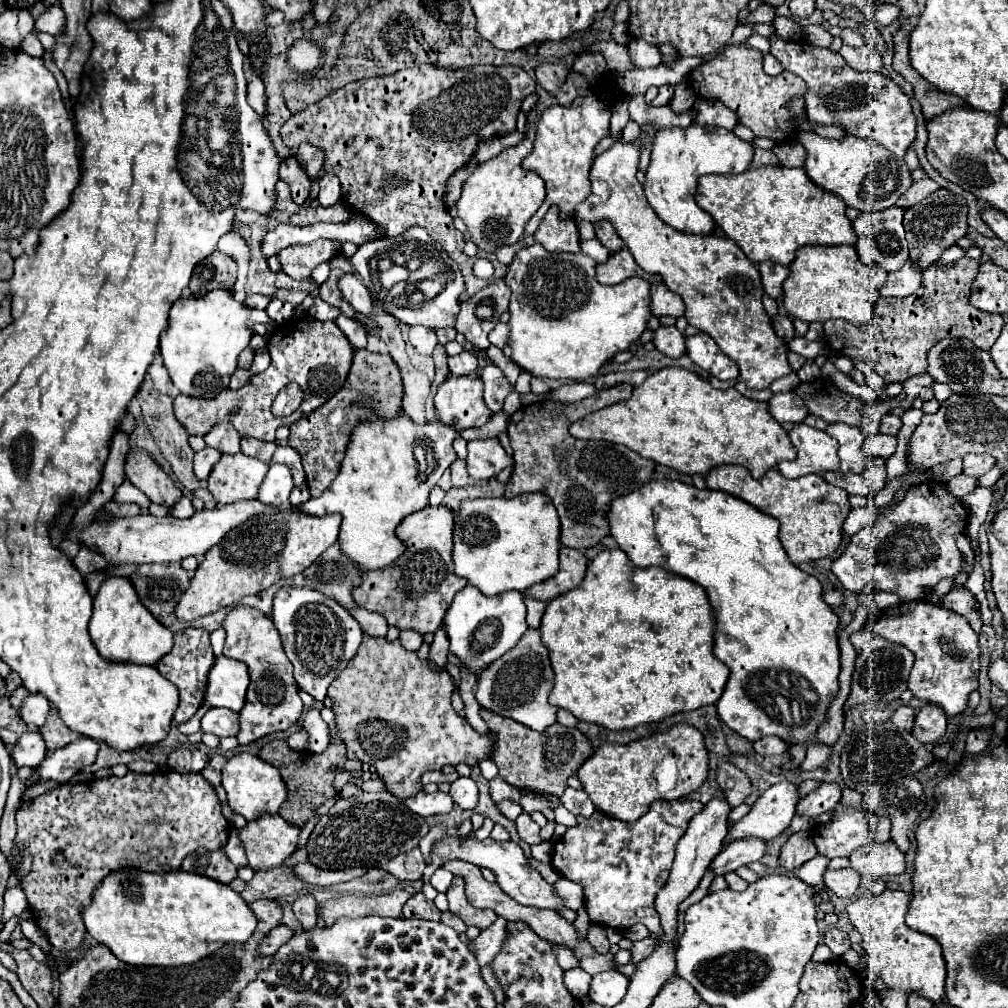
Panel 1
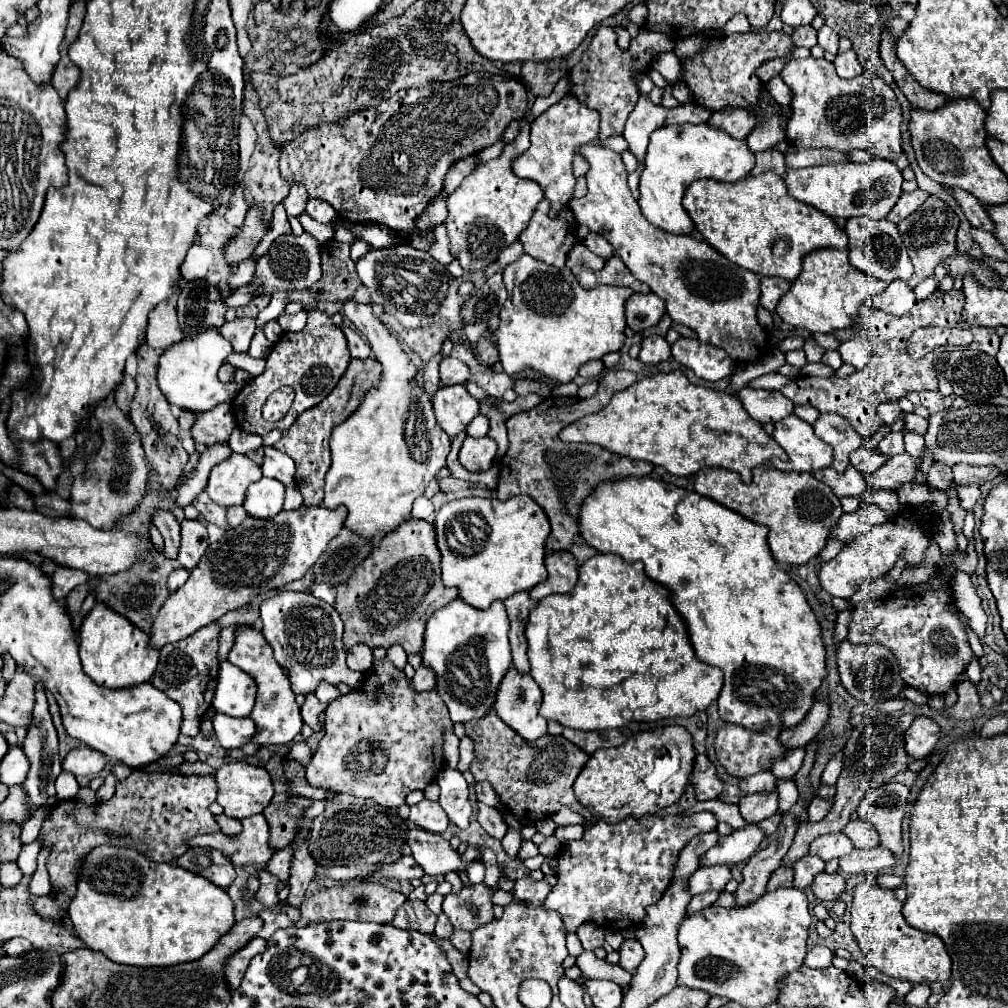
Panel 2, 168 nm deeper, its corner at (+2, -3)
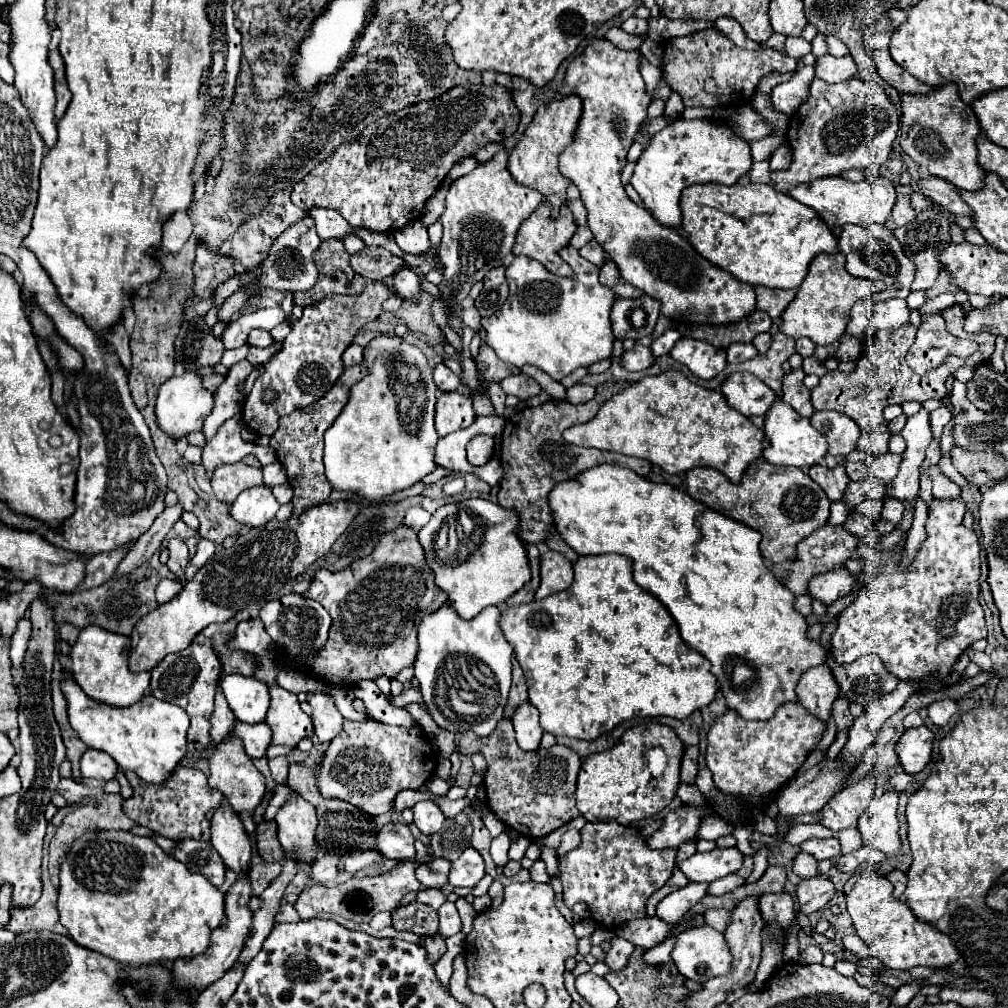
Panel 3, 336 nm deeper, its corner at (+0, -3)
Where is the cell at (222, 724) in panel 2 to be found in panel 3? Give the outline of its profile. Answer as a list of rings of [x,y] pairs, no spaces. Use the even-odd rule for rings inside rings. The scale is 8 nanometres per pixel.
[[[236,723],[234,733],[244,741],[246,753],[252,759],[260,759],[266,757],[266,751],[270,747],[272,741],[272,729],[266,723],[258,723],[258,725],[248,725],[248,723]]]

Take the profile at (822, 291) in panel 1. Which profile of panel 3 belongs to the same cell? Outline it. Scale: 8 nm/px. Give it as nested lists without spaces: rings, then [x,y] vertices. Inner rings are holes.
[[[822,253],[810,263],[808,275],[806,275],[804,283],[800,285],[796,299],[786,307],[782,321],[780,321],[780,331],[786,337],[792,337],[792,339],[808,337],[816,345],[830,345],[844,335],[846,325],[850,321],[852,305],[864,297],[876,295],[886,289],[886,285],[882,285],[882,281],[856,279],[850,273],[846,273],[844,261],[846,259],[842,253],[834,253],[834,255]]]

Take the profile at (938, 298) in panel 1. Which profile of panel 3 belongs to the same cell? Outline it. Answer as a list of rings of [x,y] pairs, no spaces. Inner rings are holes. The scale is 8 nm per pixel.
[[[954,305],[948,307],[944,311],[946,315],[946,325],[948,331],[952,331],[954,337],[964,337],[970,341],[978,343],[978,353],[962,359],[956,356],[950,356],[936,371],[930,371],[926,375],[916,375],[904,361],[906,351],[912,347],[914,337],[916,337],[916,327],[914,325],[902,325],[898,329],[892,331],[878,331],[873,336],[872,345],[866,348],[866,351],[857,361],[856,371],[852,373],[843,373],[836,369],[827,372],[820,377],[820,385],[812,389],[812,405],[816,411],[822,409],[834,409],[840,413],[846,413],[848,417],[852,417],[860,429],[862,429],[862,441],[858,445],[860,451],[868,453],[870,457],[878,457],[878,455],[886,455],[888,453],[888,441],[890,441],[890,433],[888,433],[888,423],[882,415],[884,407],[892,405],[892,403],[904,403],[904,401],[920,401],[924,403],[926,399],[942,399],[946,395],[946,387],[944,383],[956,373],[956,369],[961,366],[976,367],[978,363],[986,363],[988,357],[994,353],[994,341],[996,337],[990,333],[976,333],[976,335],[966,335],[962,329],[962,321],[964,321],[964,313],[962,307]],[[856,387],[868,387],[868,393],[862,393],[860,389],[856,391]]]

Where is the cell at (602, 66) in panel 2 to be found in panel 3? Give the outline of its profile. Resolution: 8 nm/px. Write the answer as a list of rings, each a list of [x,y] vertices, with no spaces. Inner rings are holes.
[[[596,39],[584,49],[582,55],[578,55],[568,65],[564,77],[566,85],[562,85],[560,91],[574,93],[582,99],[582,115],[572,143],[562,151],[558,159],[558,169],[562,175],[566,175],[566,179],[572,185],[580,189],[580,199],[588,213],[588,227],[594,233],[594,239],[608,253],[608,257],[618,265],[618,271],[624,281],[642,289],[646,295],[656,297],[662,303],[660,311],[670,319],[684,323],[700,323],[700,325],[736,323],[756,309],[754,287],[740,283],[730,273],[724,273],[722,269],[714,267],[704,257],[700,257],[676,229],[660,225],[644,207],[632,203],[620,183],[620,173],[622,167],[626,165],[626,153],[634,143],[636,133],[642,121],[646,119],[646,109],[652,101],[652,97],[646,93],[642,75],[638,73],[638,59],[640,59],[638,51],[622,51],[606,39]]]

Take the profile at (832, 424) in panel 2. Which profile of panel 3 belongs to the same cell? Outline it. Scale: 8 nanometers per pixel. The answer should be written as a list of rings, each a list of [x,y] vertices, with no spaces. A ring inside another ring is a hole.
[[[816,411],[810,417],[810,423],[828,441],[828,453],[824,457],[824,465],[826,467],[832,469],[838,463],[844,463],[844,457],[852,449],[856,449],[856,443],[858,443],[858,437],[860,437],[860,429],[844,413],[838,413],[838,411]]]

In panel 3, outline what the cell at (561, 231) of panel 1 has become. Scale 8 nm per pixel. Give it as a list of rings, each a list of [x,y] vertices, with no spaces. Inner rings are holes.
[[[544,201],[544,203],[528,217],[528,221],[518,229],[518,235],[516,235],[516,243],[514,243],[512,253],[514,253],[514,255],[526,255],[526,257],[536,259],[538,263],[542,263],[542,265],[544,265],[550,273],[554,273],[554,275],[574,277],[570,265],[560,259],[558,251],[570,243],[570,237],[572,237],[574,231],[577,230],[577,225],[574,223],[572,213],[566,205],[561,207],[556,219],[550,217],[550,209],[552,209],[552,205],[550,205],[548,201]]]

